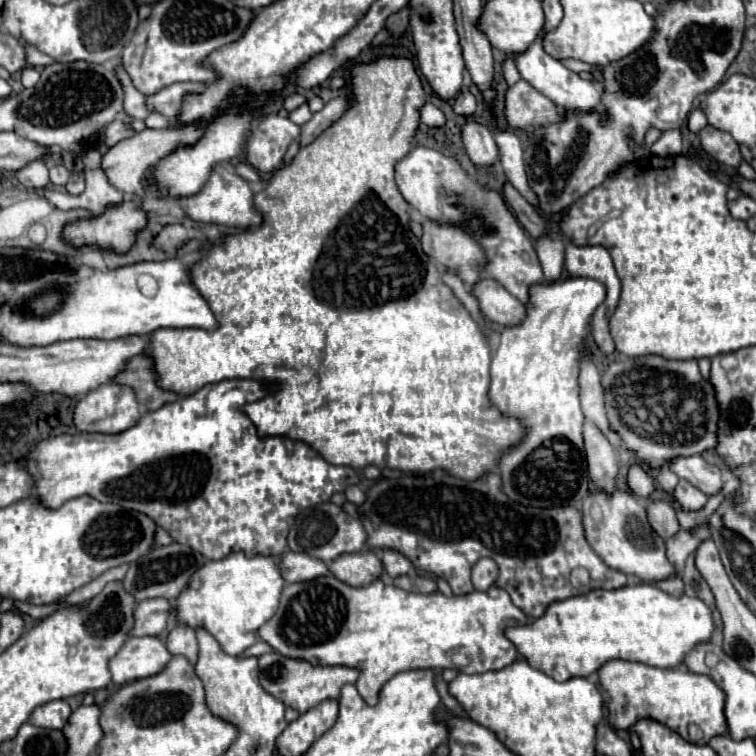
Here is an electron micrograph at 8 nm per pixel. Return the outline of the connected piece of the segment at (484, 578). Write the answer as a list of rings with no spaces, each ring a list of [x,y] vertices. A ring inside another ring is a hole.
[[[481,558],[471,572],[471,582],[475,590],[487,590],[497,578],[497,564],[491,558]]]

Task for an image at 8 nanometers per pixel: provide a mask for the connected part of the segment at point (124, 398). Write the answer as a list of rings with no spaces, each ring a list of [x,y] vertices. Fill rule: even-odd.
[[[101,384],[83,396],[75,408],[73,424],[79,432],[123,432],[139,420],[141,410],[133,388],[119,384]]]

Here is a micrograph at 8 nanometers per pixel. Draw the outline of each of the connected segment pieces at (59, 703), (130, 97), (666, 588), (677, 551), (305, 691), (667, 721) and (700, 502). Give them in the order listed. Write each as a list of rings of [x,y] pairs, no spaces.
[[[53,700],[53,702],[47,702],[47,704],[39,706],[39,708],[35,708],[29,722],[39,726],[39,728],[61,730],[67,724],[69,716],[71,716],[69,704],[65,700]]]
[[[119,64],[119,66],[115,66],[115,72],[119,74],[121,82],[123,82],[123,84],[125,84],[125,88],[127,88],[125,112],[127,112],[131,118],[135,118],[135,120],[145,120],[145,118],[151,114],[151,112],[149,112],[149,108],[147,108],[147,104],[145,104],[145,96],[133,88],[133,84],[131,84],[129,76],[125,74],[125,70],[123,70],[123,66],[121,66],[121,64]]]
[[[673,574],[673,576],[669,576],[667,580],[657,580],[657,582],[651,582],[651,584],[659,586],[663,592],[667,592],[667,594],[671,594],[671,596],[683,596],[683,594],[685,594],[685,592],[683,592],[683,580],[681,580],[679,574]]]
[[[707,526],[699,528],[695,534],[687,532],[687,530],[679,530],[673,538],[669,538],[665,542],[667,546],[667,558],[671,564],[675,564],[677,570],[683,570],[683,564],[687,562],[687,556],[703,542],[709,538],[709,530]]]
[[[269,652],[257,658],[259,660],[259,684],[263,684],[265,692],[271,692],[277,700],[283,700],[287,708],[293,708],[297,712],[307,712],[309,708],[317,706],[323,700],[337,698],[341,692],[341,686],[353,684],[359,676],[355,668],[345,666],[311,666],[303,660],[291,660],[277,652]]]
[[[627,660],[605,662],[597,670],[597,676],[601,692],[609,696],[605,702],[605,720],[619,732],[627,732],[635,722],[651,718],[681,734],[685,740],[689,740],[689,724],[697,724],[701,728],[703,738],[699,742],[709,742],[717,734],[727,734],[723,714],[725,696],[709,676],[683,672],[683,668],[655,668]]]
[[[679,480],[679,484],[675,486],[673,492],[675,500],[681,504],[681,508],[685,510],[699,510],[705,506],[707,502],[707,494],[699,492],[695,486],[691,486],[687,480]]]

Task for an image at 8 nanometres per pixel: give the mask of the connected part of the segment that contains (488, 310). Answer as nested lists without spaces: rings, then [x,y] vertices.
[[[481,278],[471,294],[479,300],[483,316],[493,324],[509,328],[519,326],[525,320],[525,306],[515,300],[515,296],[511,296],[497,280]]]

